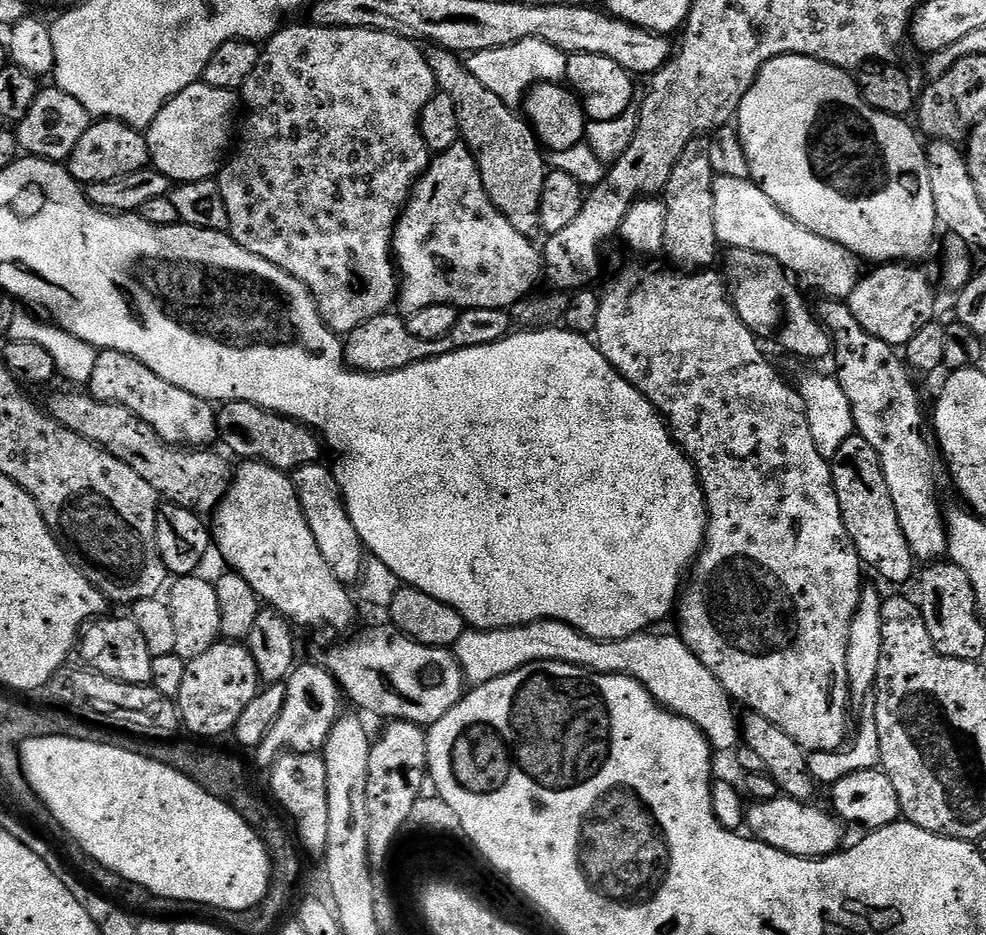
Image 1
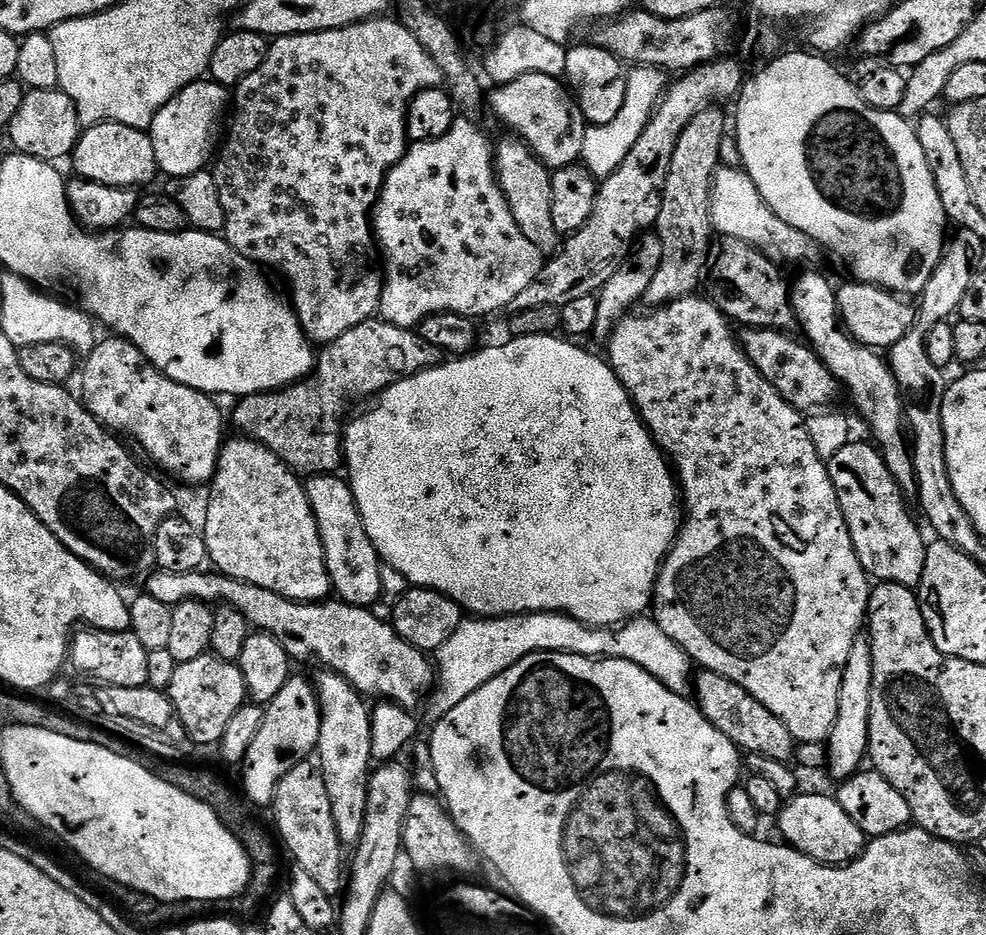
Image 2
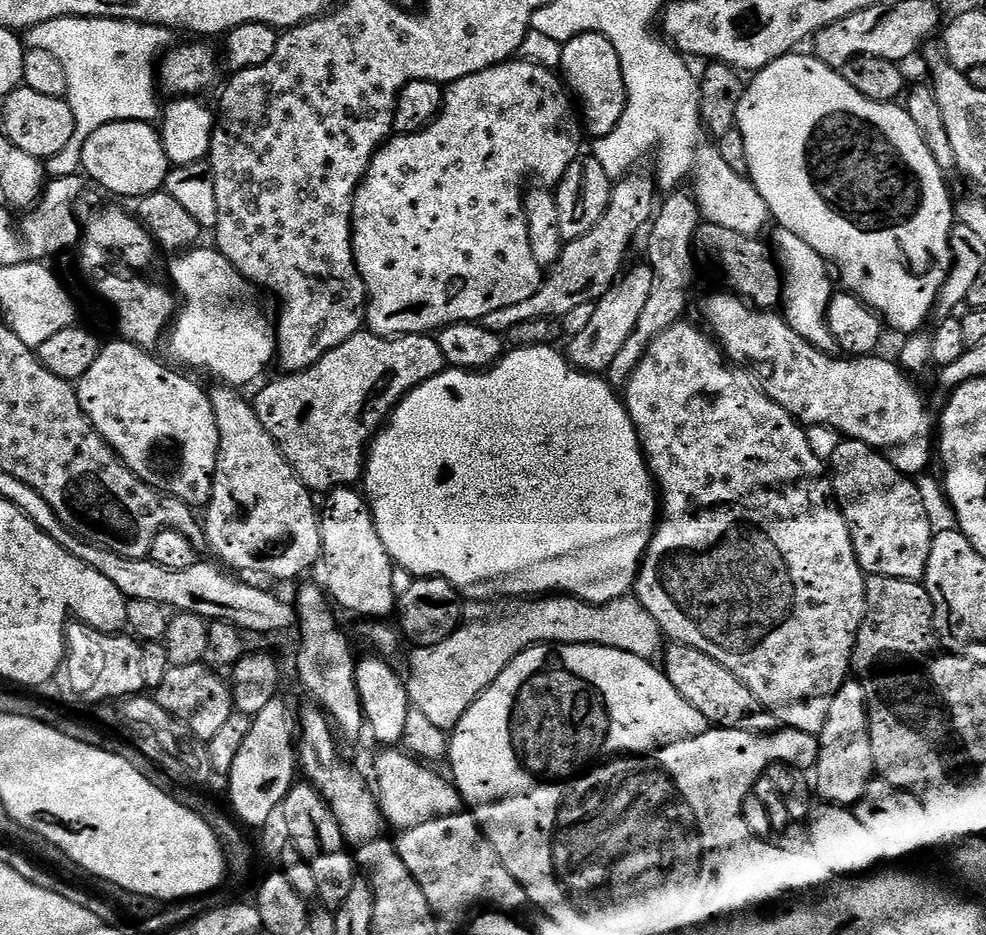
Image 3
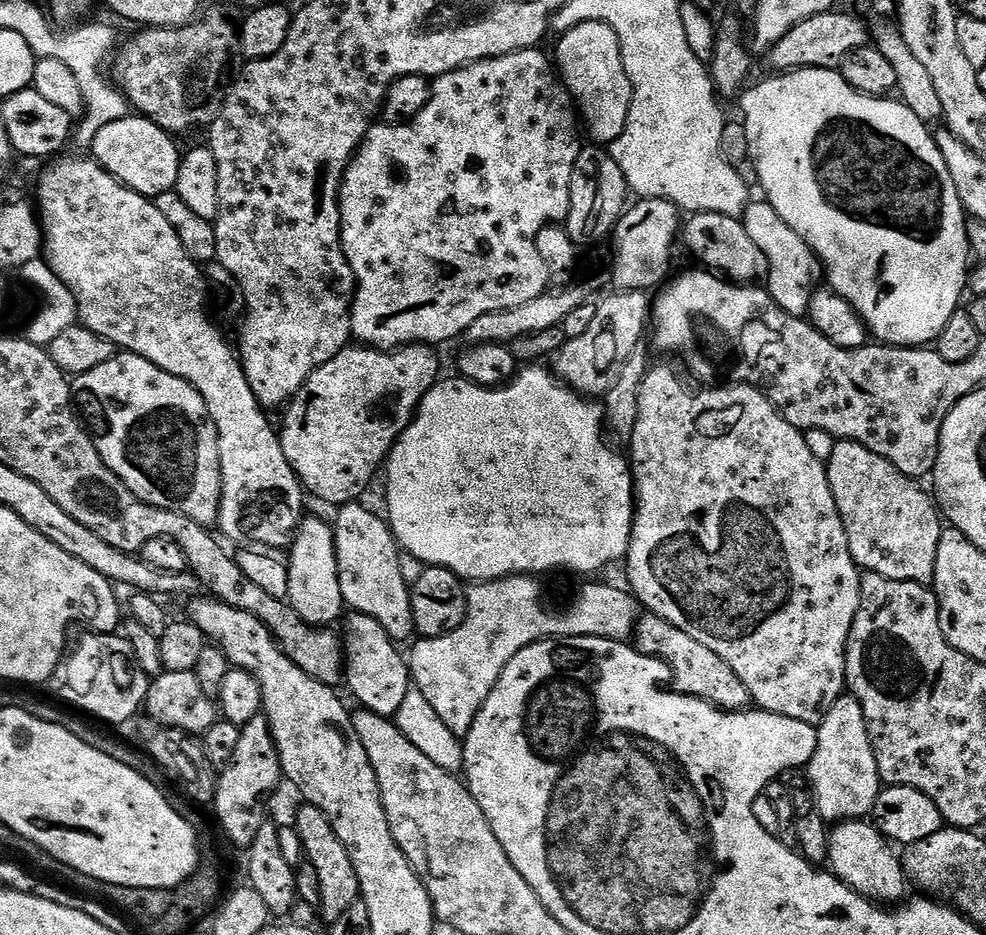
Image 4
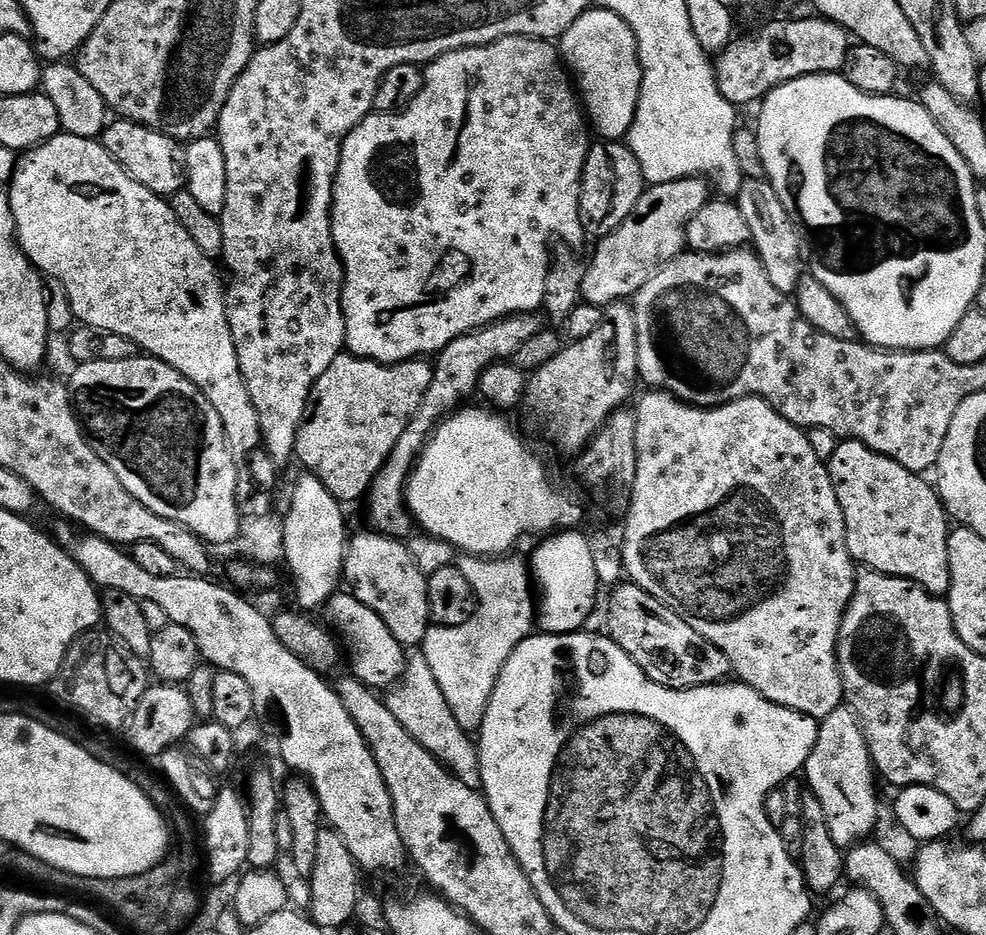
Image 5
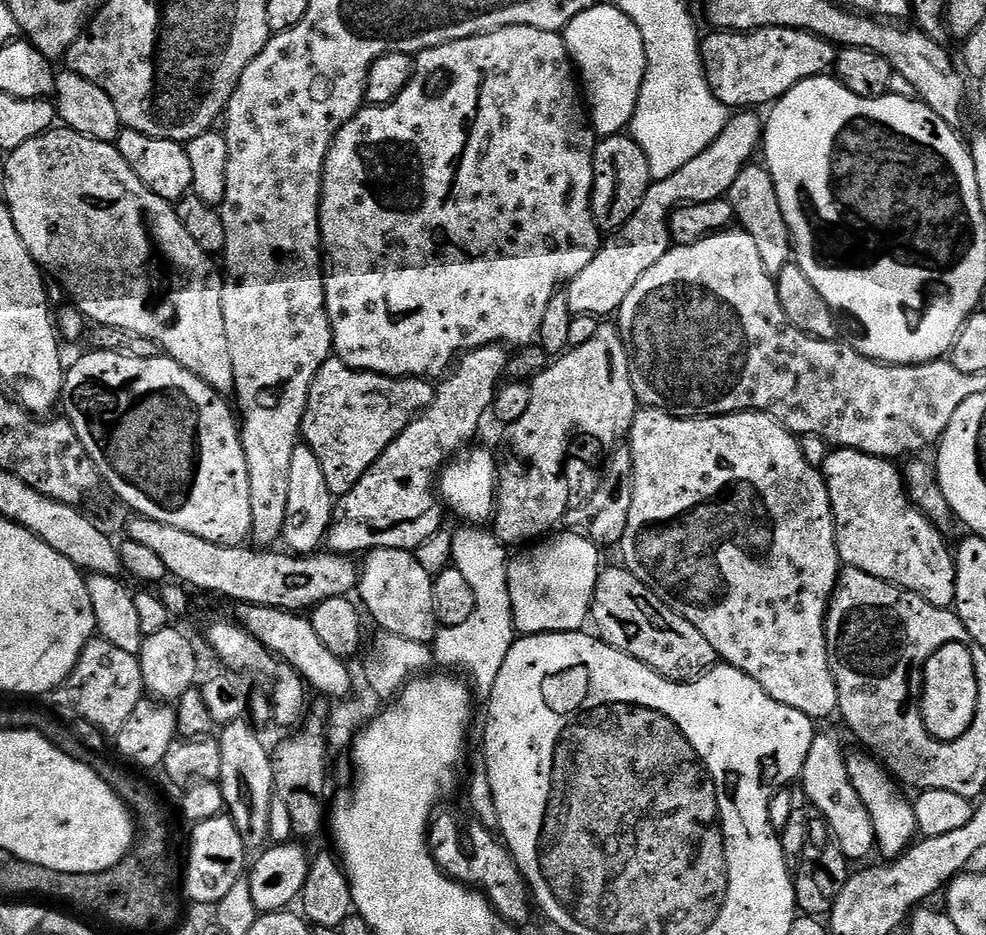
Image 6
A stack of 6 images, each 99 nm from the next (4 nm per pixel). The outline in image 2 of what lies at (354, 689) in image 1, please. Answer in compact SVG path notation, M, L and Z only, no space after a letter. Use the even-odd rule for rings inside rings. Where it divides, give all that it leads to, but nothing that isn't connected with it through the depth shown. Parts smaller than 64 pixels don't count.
M156 570L147 577L148 588L146 595L158 598L158 602L166 602L175 606L187 600L202 600L209 606L232 604L251 622L253 629L269 632L282 642L293 661L317 660L320 666L339 673L357 688L361 696L373 698L378 696L381 701L391 701L400 704L407 710L416 710L416 707L425 703L426 697L433 691L438 679L437 669L430 659L429 653L410 646L398 635L395 626L387 619L375 616L372 608L359 608L353 604L345 604L339 598L329 598L315 604L299 604L296 600L282 598L282 594L274 594L274 590L262 590L262 586L248 584L245 580L235 580L224 576L215 570L201 570L198 572L165 572Z

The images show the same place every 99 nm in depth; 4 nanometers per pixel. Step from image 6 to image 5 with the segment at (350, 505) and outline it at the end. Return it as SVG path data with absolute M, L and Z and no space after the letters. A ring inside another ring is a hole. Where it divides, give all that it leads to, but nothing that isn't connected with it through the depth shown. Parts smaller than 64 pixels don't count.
M521 314L509 316L507 320L496 320L484 328L476 328L473 332L454 338L454 342L450 342L438 353L434 360L430 390L426 390L426 398L422 398L422 406L418 406L410 426L402 430L402 438L398 438L394 450L390 450L390 458L386 458L386 462L380 467L380 474L374 478L368 490L367 527L371 531L393 538L407 537L413 531L411 528L414 528L414 521L411 512L408 511L406 499L406 481L412 475L412 470L416 467L421 452L424 451L428 437L440 427L445 418L451 416L467 401L464 399L471 392L473 395L479 389L482 374L490 365L511 361L512 356L518 354L518 349L529 338L534 338L534 334L542 331L538 317L541 320L536 314Z

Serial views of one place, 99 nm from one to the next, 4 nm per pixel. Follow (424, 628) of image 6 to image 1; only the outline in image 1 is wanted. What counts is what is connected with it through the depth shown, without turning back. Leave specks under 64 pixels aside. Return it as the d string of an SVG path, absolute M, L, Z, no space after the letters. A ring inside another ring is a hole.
M324 462L307 464L291 473L292 485L298 494L298 502L302 506L302 514L306 514L306 522L310 526L310 534L314 534L314 542L318 542L318 550L322 550L322 558L326 558L326 566L345 586L352 586L360 579L366 559L366 549L358 530L354 530L354 522L350 522L350 514L344 505L344 495L336 481L336 473Z

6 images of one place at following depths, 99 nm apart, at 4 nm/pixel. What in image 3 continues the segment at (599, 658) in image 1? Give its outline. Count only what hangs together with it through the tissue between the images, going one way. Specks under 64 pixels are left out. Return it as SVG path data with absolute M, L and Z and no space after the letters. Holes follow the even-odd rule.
M567 594L472 602L465 607L464 619L450 638L429 648L417 647L409 658L406 683L411 707L423 713L431 725L451 733L494 678L535 644L601 644L655 661L666 637L654 622L654 614L632 594L605 604L588 604Z

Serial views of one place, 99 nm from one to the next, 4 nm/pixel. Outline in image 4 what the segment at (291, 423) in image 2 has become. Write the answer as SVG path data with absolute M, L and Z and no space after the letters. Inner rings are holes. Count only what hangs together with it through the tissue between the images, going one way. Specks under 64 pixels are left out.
M405 344L404 347L395 350L349 346L342 349L334 358L330 358L330 362L326 362L321 368L310 374L310 378L301 386L298 394L293 396L283 409L284 425L279 425L278 428L280 445L286 454L286 462L290 462L290 466L296 472L297 478L300 479L300 483L309 497L317 496L322 503L336 504L335 506L343 506L361 499L360 495L371 486L376 471L379 468L381 471L382 465L388 459L388 453L392 451L392 447L399 440L401 434L407 430L408 425L412 423L412 417L416 415L416 410L420 407L422 398L441 379L440 356L436 352L439 351L431 344Z

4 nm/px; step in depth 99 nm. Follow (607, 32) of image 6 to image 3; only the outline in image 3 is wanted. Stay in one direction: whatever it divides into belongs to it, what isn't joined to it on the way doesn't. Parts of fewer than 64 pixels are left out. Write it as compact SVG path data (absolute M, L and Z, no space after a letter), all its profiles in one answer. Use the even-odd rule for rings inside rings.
M577 31L572 39L564 43L558 68L571 95L578 101L587 135L589 132L592 138L599 138L610 134L610 130L618 126L618 118L622 118L622 110L626 110L628 101L618 50L614 50L602 34Z

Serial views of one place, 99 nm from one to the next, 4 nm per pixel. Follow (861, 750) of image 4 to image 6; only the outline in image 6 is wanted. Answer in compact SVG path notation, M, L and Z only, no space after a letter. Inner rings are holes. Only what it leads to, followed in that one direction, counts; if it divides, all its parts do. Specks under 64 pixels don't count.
M817 731L812 739L810 754L806 754L804 768L800 771L804 793L808 795L809 805L816 808L819 815L828 824L834 843L842 850L842 854L850 862L864 860L871 852L877 851L874 826L870 822L870 814L866 806L862 806L862 798L858 798L858 790L854 790L854 782L848 773L848 761L844 744L832 732Z

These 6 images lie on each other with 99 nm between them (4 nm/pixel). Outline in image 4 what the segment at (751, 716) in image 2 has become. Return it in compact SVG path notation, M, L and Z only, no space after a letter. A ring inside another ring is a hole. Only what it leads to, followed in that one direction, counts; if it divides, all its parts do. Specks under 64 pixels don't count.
M644 614L637 619L634 633L634 647L643 656L651 656L653 661L668 664L672 671L672 680L675 691L683 696L693 696L705 700L715 708L722 708L725 712L743 712L752 704L750 690L746 690L742 678L714 654L707 646L702 646L695 638L690 638L682 630L675 628L670 622L651 614Z

